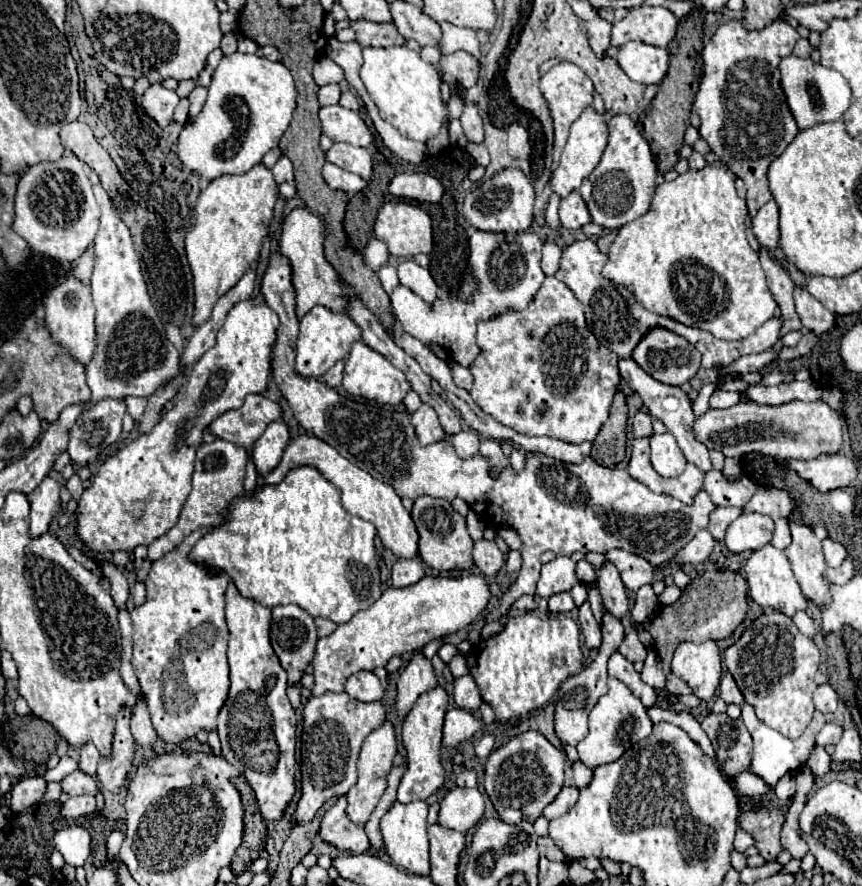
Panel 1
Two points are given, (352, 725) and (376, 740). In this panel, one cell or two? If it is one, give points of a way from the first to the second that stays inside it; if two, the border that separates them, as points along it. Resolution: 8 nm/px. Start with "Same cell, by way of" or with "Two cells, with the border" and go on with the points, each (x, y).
Two cells, with the border (346, 796), (349, 789), (357, 783), (358, 771), (356, 764), (365, 737), (371, 731), (377, 729), (377, 727), (381, 727), (386, 720)

